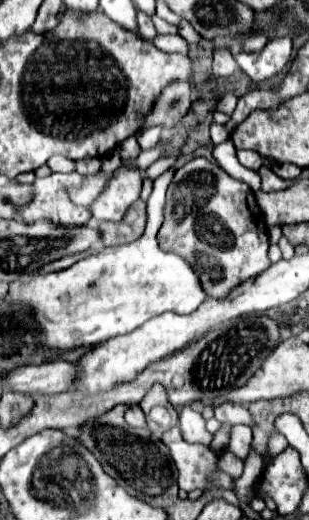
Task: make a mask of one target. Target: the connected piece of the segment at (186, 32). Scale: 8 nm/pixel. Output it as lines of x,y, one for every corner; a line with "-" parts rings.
181,21
181,23
177,25
177,33
179,33
187,43
197,43
197,41
201,41
199,35
191,29
191,25
189,25
187,21

